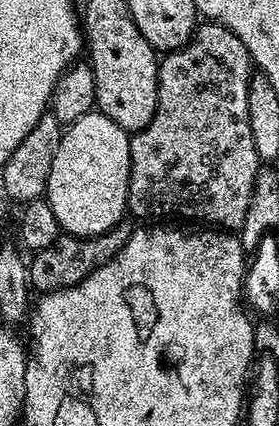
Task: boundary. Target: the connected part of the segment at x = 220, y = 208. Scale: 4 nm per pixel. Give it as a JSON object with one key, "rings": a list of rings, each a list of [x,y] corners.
{"rings":[[[205,22],[198,27],[181,48],[174,52],[166,52],[160,57],[157,65],[157,110],[149,125],[140,128],[129,137],[131,150],[131,178],[129,179],[129,198],[131,212],[137,216],[186,216],[189,220],[206,220],[206,225],[216,226],[221,230],[237,230],[247,218],[247,210],[251,206],[253,187],[259,171],[259,157],[255,150],[255,138],[251,138],[251,122],[247,110],[247,94],[249,93],[249,48],[246,41],[227,26],[216,22]]]}

